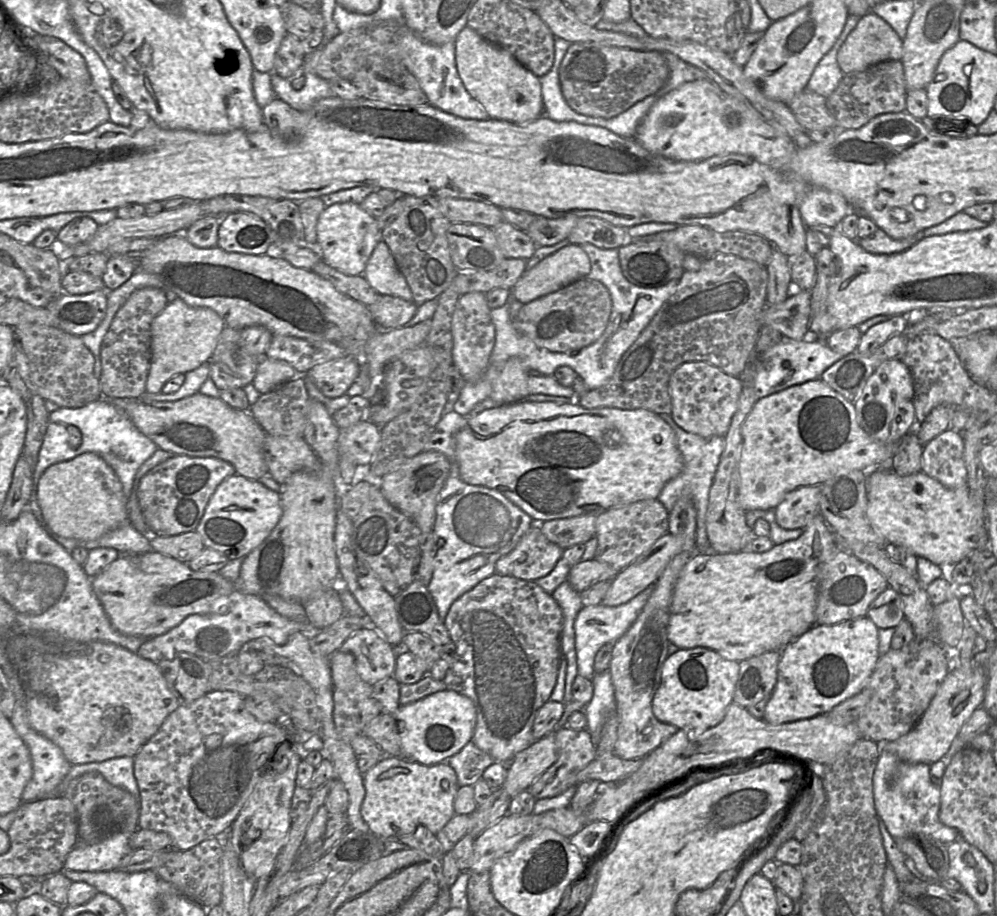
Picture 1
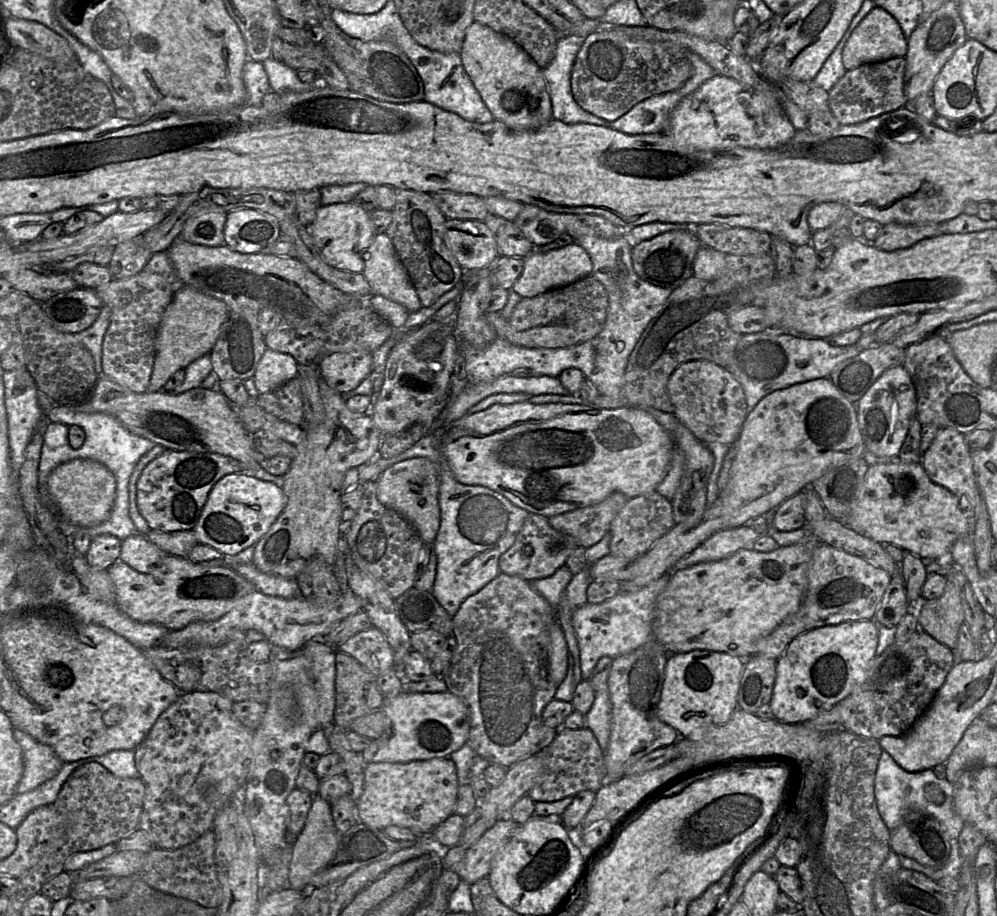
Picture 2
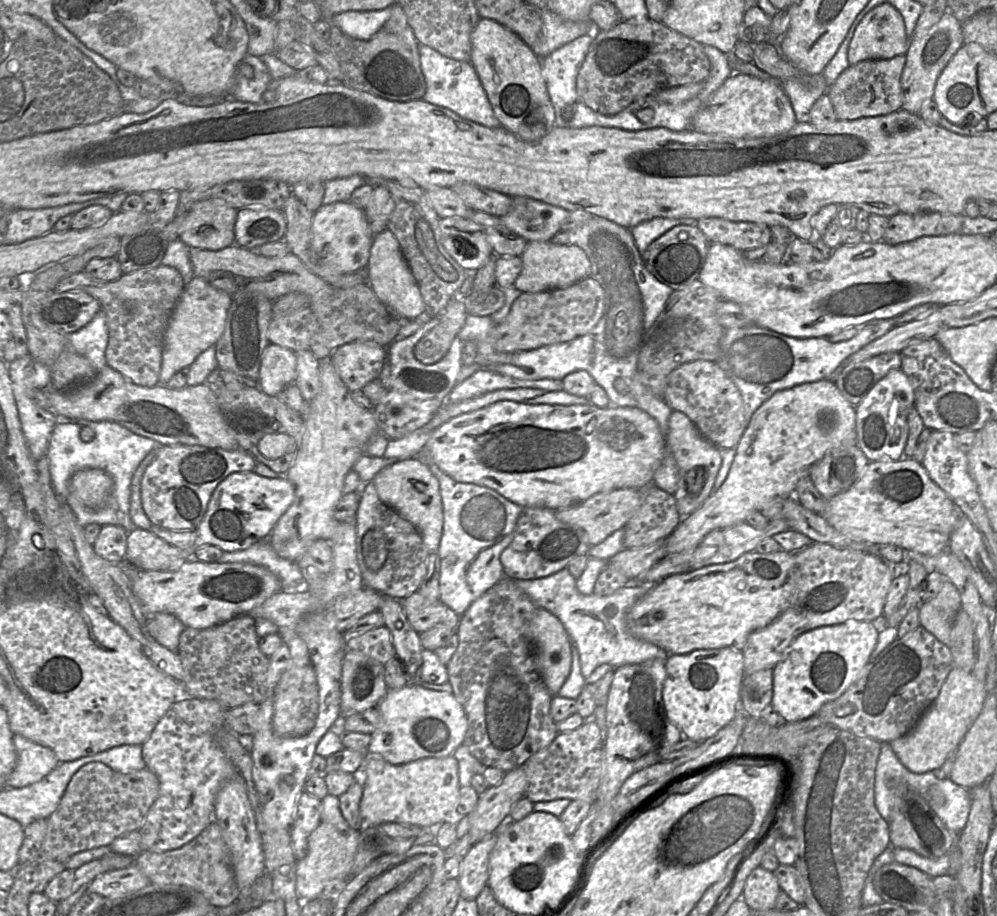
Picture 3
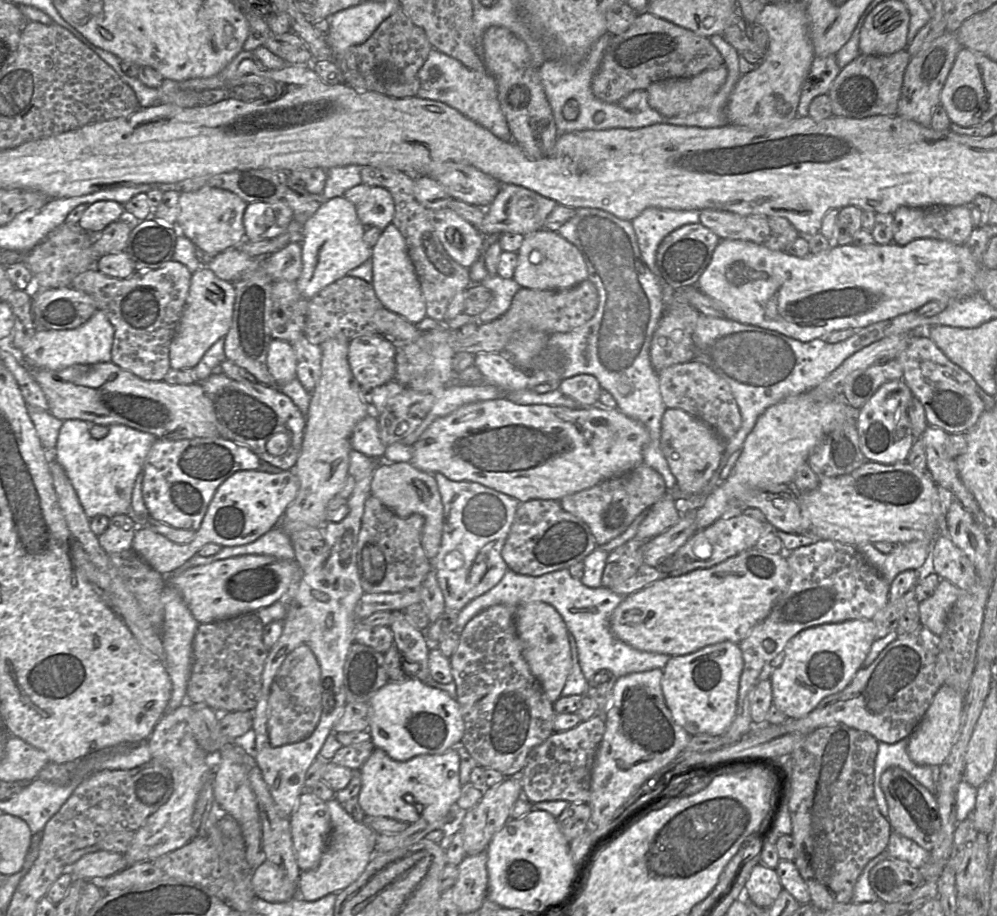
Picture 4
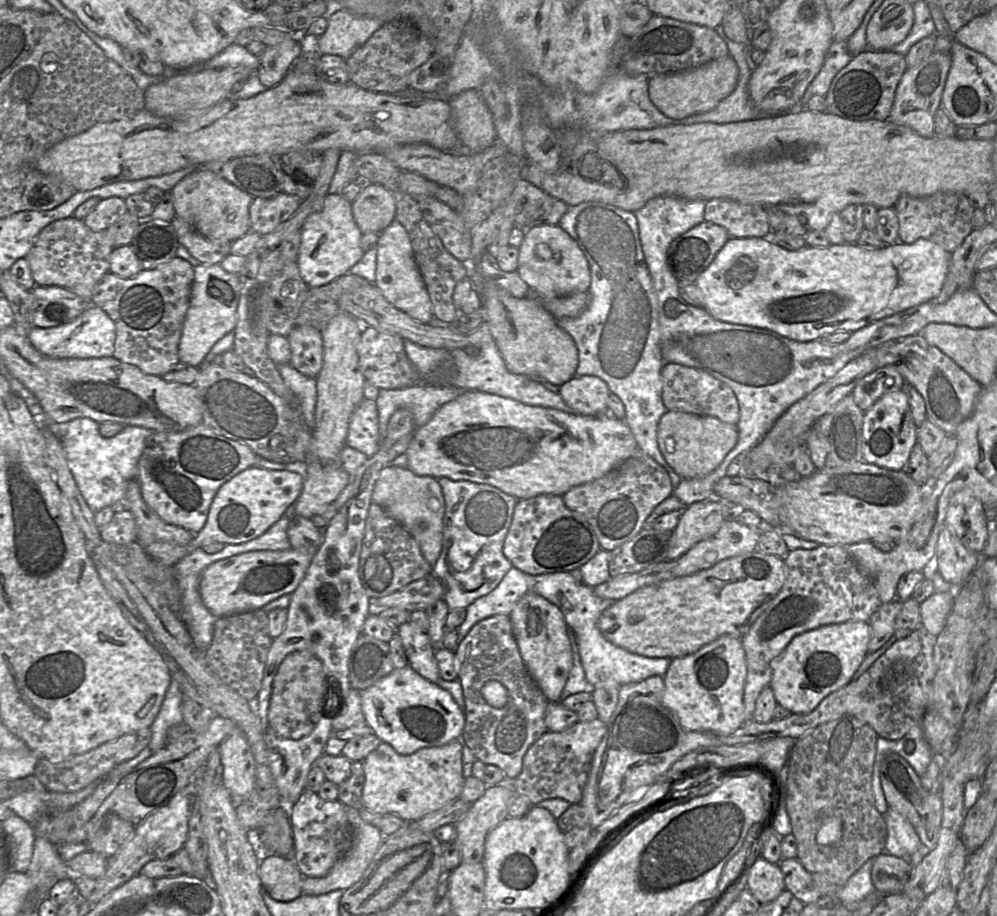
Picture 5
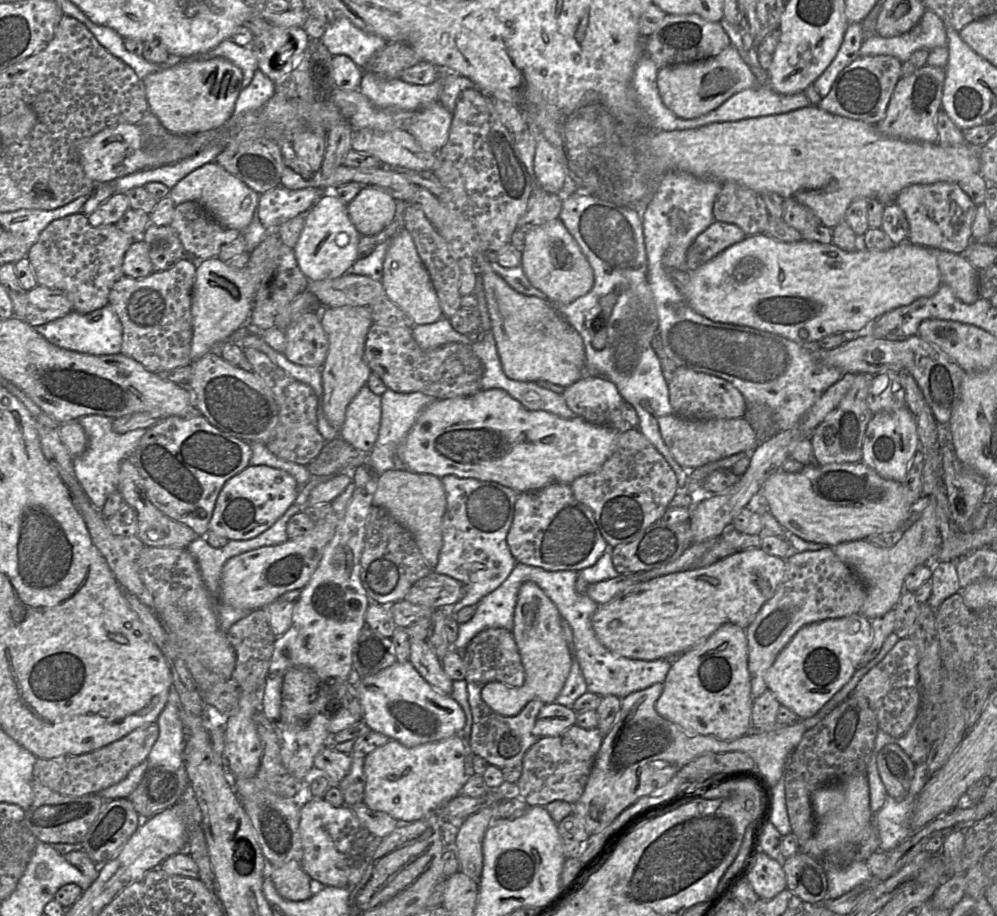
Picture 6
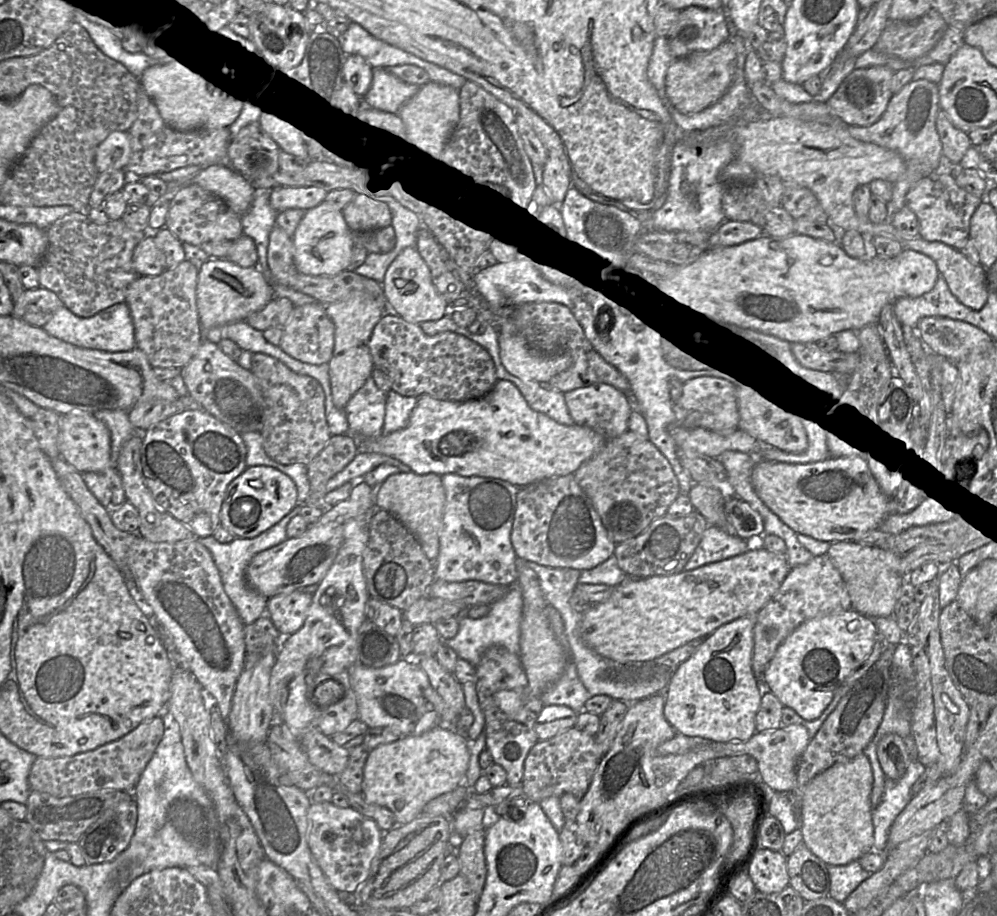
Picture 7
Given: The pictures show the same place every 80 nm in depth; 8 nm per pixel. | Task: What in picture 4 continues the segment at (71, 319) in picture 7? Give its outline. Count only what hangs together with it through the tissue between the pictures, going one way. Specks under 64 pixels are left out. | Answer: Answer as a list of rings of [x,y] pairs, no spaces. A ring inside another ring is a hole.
[[[96,312],[81,326],[68,330],[38,329],[26,346],[19,351],[19,359],[29,368],[62,370],[75,364],[95,364],[111,361],[114,328],[106,314]]]

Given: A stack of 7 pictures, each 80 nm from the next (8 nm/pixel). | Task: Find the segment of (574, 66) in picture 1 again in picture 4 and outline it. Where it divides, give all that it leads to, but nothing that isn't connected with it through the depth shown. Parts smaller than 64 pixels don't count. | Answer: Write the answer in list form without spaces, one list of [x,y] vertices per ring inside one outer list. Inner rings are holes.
[[[643,12],[627,31],[611,38],[591,87],[598,99],[614,103],[635,90],[647,90],[654,82],[690,78],[722,65],[723,57],[709,38]]]

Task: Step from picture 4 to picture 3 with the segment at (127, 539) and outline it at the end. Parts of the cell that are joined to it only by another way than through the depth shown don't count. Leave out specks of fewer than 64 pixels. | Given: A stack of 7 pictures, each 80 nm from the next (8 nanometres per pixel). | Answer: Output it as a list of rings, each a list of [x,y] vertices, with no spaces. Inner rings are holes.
[[[104,525],[93,548],[102,558],[117,564],[124,563],[129,532],[119,525]]]

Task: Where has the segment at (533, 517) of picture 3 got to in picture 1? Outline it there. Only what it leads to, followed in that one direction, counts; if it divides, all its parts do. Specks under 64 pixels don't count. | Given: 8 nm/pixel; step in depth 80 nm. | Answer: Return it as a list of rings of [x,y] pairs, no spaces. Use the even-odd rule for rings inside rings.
[[[533,525],[510,553],[497,560],[495,572],[536,581],[554,569],[563,552],[562,547],[547,539],[540,526]]]

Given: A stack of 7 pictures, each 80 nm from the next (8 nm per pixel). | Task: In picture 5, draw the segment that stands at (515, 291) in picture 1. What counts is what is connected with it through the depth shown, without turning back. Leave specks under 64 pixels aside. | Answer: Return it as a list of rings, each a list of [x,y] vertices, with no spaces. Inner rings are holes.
[[[558,225],[533,226],[526,230],[519,247],[518,274],[530,290],[544,298],[587,292],[590,266],[575,240]]]

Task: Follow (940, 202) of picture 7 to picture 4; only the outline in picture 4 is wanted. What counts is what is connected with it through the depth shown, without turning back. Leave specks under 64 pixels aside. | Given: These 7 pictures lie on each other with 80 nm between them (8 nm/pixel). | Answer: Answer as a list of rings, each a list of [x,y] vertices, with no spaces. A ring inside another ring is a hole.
[[[931,205],[925,207],[901,206],[893,215],[893,242],[899,245],[906,245],[919,238],[946,240],[957,245],[963,245],[968,240],[975,227],[972,222],[969,205]]]

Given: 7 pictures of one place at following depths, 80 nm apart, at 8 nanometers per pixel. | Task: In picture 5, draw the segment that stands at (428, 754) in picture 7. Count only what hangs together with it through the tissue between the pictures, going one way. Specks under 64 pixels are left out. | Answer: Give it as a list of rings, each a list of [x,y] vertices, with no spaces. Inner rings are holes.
[[[457,739],[443,746],[421,748],[413,754],[401,755],[390,744],[382,742],[363,760],[363,808],[371,813],[395,814],[409,823],[452,804],[460,798],[465,782],[462,747]]]

